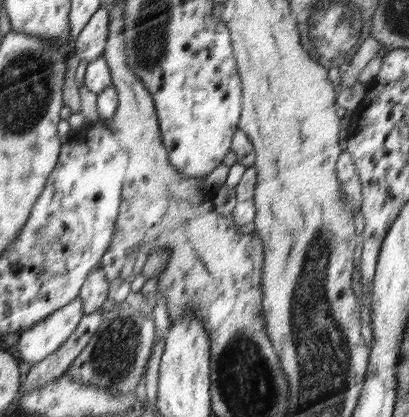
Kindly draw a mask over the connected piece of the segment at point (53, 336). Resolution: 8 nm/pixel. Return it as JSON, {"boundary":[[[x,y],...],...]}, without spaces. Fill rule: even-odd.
{"boundary":[[[75,299],[31,329],[23,331],[17,345],[21,362],[34,365],[54,354],[71,337],[85,313],[82,300]]]}

